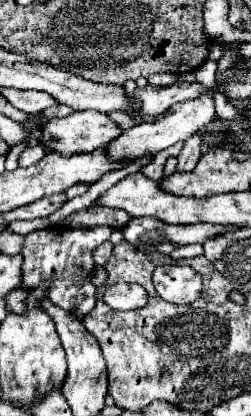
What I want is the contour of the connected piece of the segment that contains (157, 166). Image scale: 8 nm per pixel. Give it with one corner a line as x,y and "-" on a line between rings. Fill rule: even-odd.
177,142
175,145
171,145
171,147
160,151
154,155
153,160
149,164
143,166
140,171
150,179
158,181
162,177
163,167
167,161
167,158
170,156
177,157
177,155
181,153
183,145
184,142

